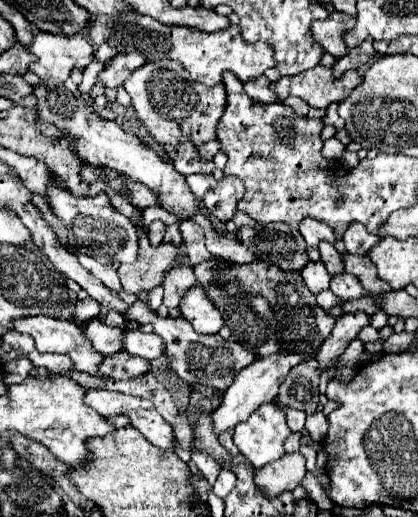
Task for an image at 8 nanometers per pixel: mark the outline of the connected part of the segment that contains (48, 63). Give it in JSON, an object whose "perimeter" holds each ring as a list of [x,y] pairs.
{"perimeter":[[[35,32],[33,44],[27,48],[35,54],[35,62],[29,70],[39,78],[53,76],[65,82],[75,66],[87,66],[93,58],[93,46],[83,34],[77,36],[53,36],[51,32]]]}

